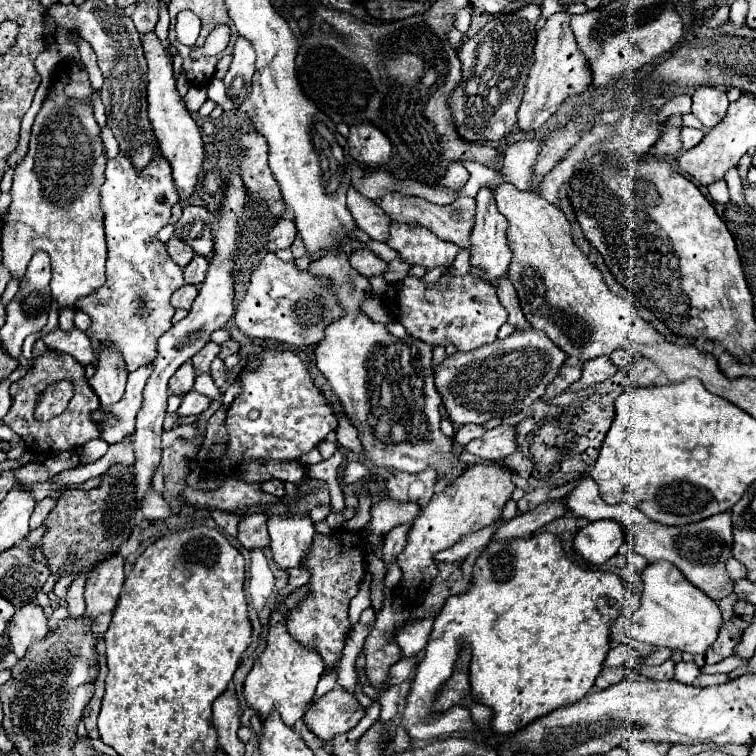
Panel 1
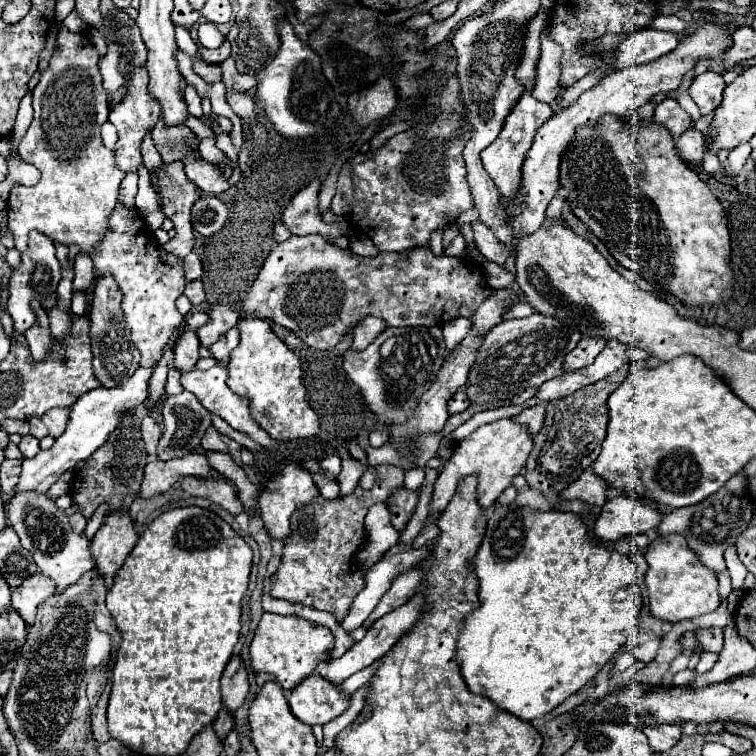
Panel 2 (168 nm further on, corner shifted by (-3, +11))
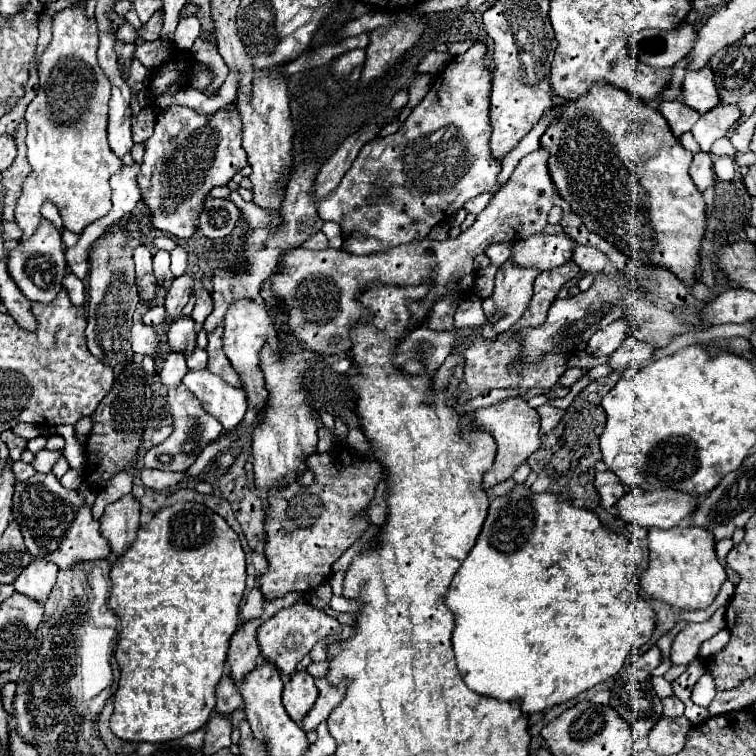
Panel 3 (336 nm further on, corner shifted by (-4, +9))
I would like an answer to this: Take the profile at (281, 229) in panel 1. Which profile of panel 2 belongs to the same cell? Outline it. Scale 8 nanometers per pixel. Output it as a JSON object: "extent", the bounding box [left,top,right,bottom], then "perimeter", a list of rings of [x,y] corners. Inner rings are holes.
{"extent":[282,179,342,239],"perimeter":[[[314,179],[302,191],[298,191],[290,201],[290,205],[286,207],[282,215],[282,223],[288,227],[292,235],[318,233],[324,239],[330,239],[330,237],[336,239],[342,235],[342,229],[338,223],[326,225],[318,215],[318,189],[320,189],[320,181]]]}

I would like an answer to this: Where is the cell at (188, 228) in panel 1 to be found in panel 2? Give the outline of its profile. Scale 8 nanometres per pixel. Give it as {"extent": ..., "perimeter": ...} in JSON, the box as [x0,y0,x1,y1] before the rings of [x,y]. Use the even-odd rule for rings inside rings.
{"extent":[192,197,228,235],"perimeter":[[[200,197],[192,207],[192,229],[200,235],[214,235],[226,221],[228,209],[218,197]]]}

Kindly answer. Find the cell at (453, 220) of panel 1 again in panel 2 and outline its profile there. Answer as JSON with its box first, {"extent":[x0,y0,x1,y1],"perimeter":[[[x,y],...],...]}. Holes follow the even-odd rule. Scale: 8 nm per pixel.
{"extent":[472,221,514,265],"perimeter":[[[474,221],[472,231],[474,231],[474,243],[478,245],[478,249],[482,251],[482,255],[488,261],[494,261],[494,263],[502,265],[502,261],[506,261],[508,257],[514,257],[514,251],[506,253],[506,247],[496,241],[494,233],[482,221]]]}

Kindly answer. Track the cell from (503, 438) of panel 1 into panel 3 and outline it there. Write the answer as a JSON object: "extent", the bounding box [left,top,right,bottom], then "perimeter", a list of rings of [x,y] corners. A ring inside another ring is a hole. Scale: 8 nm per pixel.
{"extent":[537,405,565,433],"perimeter":[[[541,405],[537,411],[541,415],[541,433],[553,431],[565,415],[565,409],[559,409],[559,407],[553,407],[553,405]]]}

